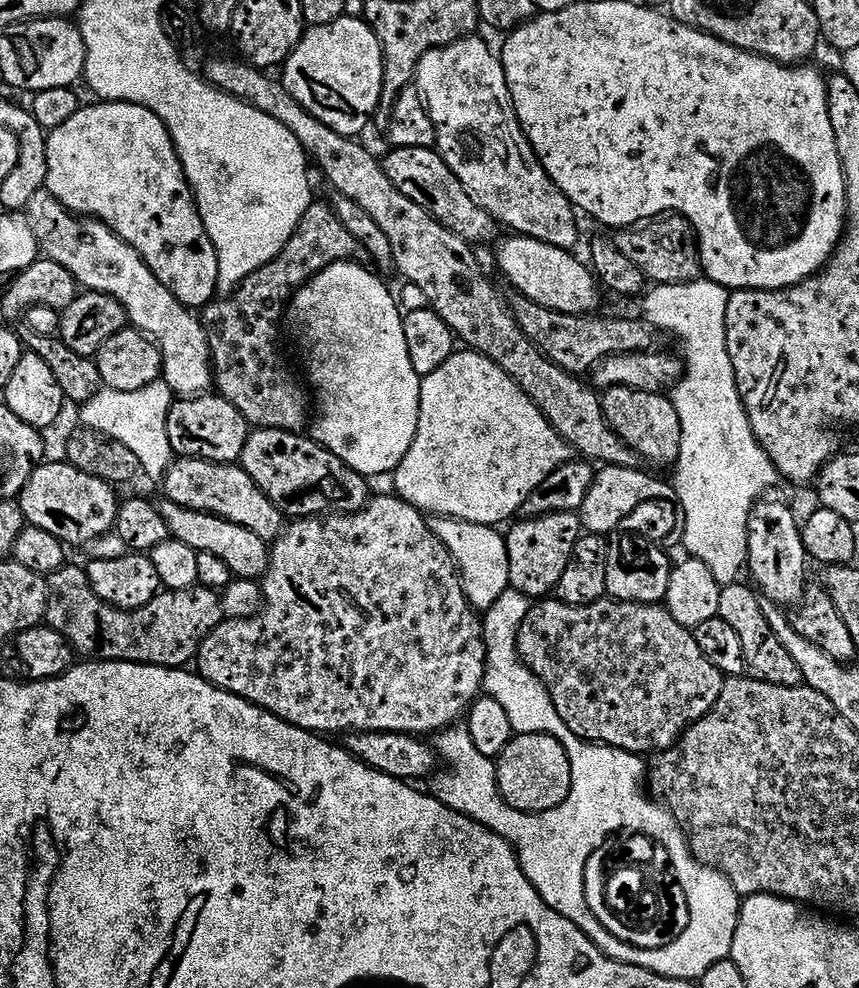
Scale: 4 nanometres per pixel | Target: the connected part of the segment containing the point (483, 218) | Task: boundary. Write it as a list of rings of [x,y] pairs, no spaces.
[[[393,147],[391,151],[392,153],[382,160],[383,170],[388,181],[398,190],[402,190],[402,194],[406,194],[410,202],[418,202],[418,206],[428,209],[450,231],[458,233],[469,242],[491,238],[492,231],[498,228],[497,221],[473,200],[472,195],[450,170],[450,166],[446,166],[439,152],[432,148],[397,147]]]

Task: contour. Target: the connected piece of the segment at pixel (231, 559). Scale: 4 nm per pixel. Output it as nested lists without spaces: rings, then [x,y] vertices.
[[[169,500],[163,501],[163,503],[159,507],[160,513],[167,523],[169,533],[175,539],[180,540],[197,552],[208,552],[222,558],[222,562],[226,562],[226,566],[230,567],[233,577],[242,580],[263,577],[264,572],[268,569],[269,549],[257,532],[243,528],[241,524],[231,524],[229,521],[205,512],[180,508],[176,503]]]

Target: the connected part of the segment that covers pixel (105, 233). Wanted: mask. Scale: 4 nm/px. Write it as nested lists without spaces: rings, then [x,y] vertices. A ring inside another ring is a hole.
[[[105,223],[88,224],[84,230],[89,242],[78,243],[76,254],[70,255],[64,262],[77,279],[77,285],[85,291],[101,292],[115,298],[127,312],[131,327],[155,337],[164,358],[162,379],[173,393],[181,397],[207,393],[213,387],[214,373],[205,325],[197,317],[197,321],[192,317],[195,315],[181,304],[167,284],[153,274],[141,255],[112,233]]]

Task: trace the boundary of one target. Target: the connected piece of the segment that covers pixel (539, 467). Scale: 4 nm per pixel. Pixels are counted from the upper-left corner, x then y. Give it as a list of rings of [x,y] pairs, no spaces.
[[[475,350],[467,351],[457,351],[446,363],[438,366],[438,370],[434,370],[421,379],[418,430],[410,450],[394,470],[394,476],[396,476],[394,492],[395,495],[401,496],[406,502],[410,502],[416,508],[419,508],[421,512],[431,514],[433,517],[447,516],[453,520],[465,520],[471,524],[486,524],[489,526],[501,526],[500,524],[504,523],[507,525],[513,519],[511,516],[523,509],[525,500],[529,496],[533,496],[535,492],[540,491],[548,483],[550,474],[554,474],[569,463],[570,456],[568,456],[568,452],[570,453],[570,446],[556,433],[554,426],[550,426],[550,422],[544,417],[542,410],[538,410],[538,406],[534,406],[534,402],[524,393],[522,386],[518,382],[514,382],[514,378],[510,378],[510,374],[506,374],[506,370],[502,370],[502,366],[498,366],[496,361],[491,360],[489,356]]]

